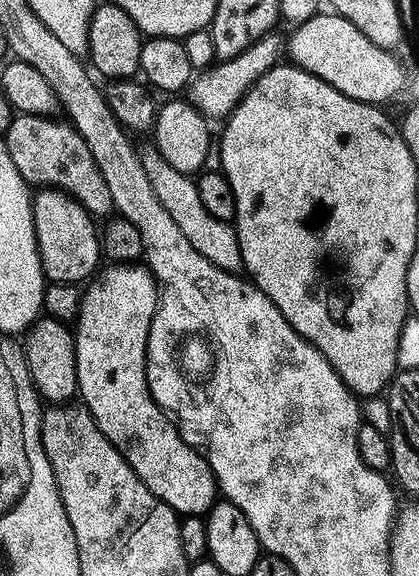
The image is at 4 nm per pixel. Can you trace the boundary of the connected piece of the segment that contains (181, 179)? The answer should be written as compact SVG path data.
M155 148L142 149L140 151L143 172L147 174L147 180L151 180L151 188L159 204L167 208L171 220L187 236L187 244L203 256L203 260L211 260L215 268L223 268L232 274L241 274L243 270L243 252L239 252L239 240L236 229L230 223L223 220L215 220L207 208L203 208L203 199L199 197L199 188L196 181L190 175L179 172L177 168L171 168L167 160L163 160L161 153Z

